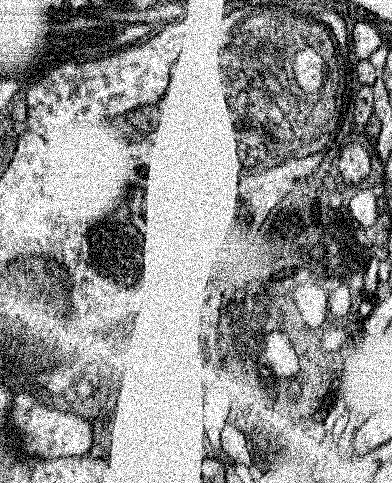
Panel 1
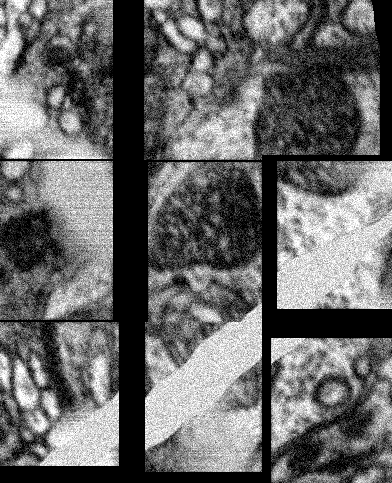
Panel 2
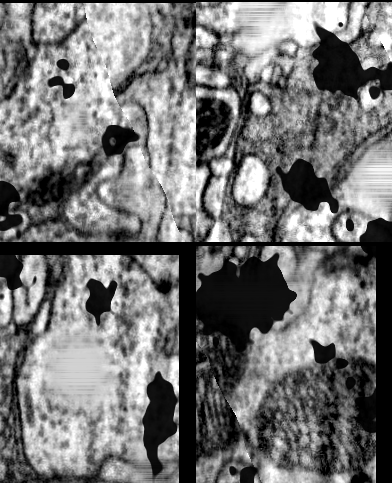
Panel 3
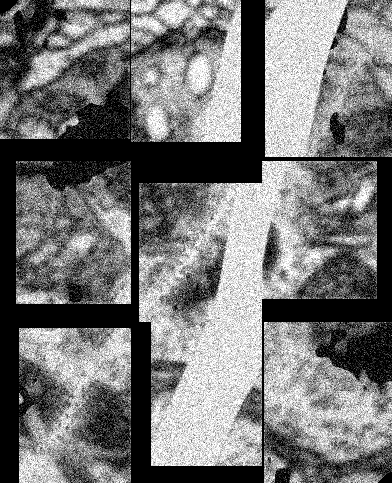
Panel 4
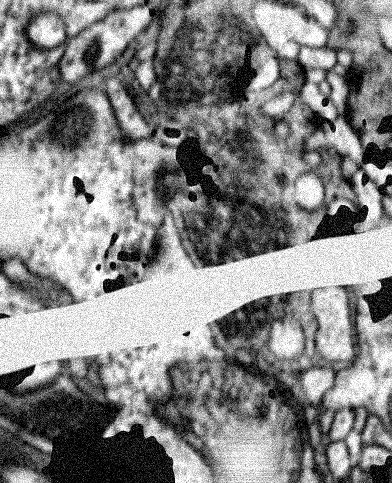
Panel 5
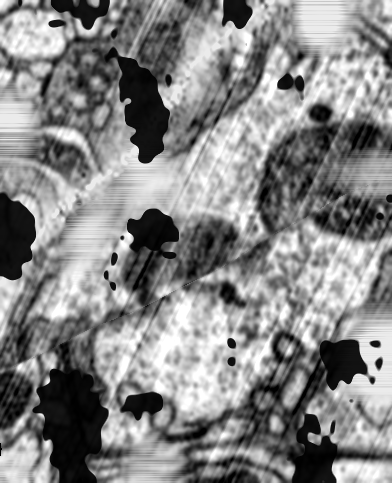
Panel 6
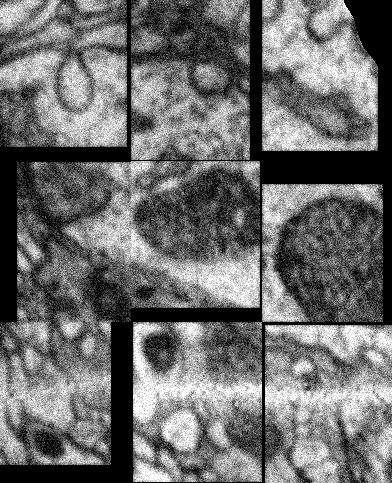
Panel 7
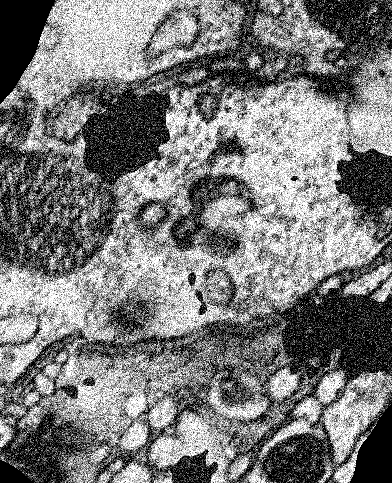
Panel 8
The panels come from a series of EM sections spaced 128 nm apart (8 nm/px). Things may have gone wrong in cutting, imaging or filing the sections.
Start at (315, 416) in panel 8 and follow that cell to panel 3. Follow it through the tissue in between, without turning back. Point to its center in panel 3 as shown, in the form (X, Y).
(221, 167)

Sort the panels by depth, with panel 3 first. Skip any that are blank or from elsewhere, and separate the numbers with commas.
3, 8, 6, 7, 2, 1, 4, 5

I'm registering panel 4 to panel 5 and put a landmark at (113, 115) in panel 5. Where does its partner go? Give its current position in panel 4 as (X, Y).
(326, 259)

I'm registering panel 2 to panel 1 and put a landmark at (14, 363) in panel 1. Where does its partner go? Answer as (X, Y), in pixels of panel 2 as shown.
(303, 78)

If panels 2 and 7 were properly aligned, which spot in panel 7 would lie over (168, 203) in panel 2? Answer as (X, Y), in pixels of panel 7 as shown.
(197, 256)

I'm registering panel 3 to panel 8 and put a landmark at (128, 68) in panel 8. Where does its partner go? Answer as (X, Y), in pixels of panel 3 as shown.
(136, 99)

